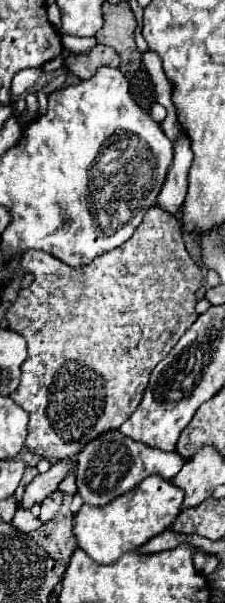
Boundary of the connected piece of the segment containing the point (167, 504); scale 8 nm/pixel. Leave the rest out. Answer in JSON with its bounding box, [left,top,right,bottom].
[73,475,185,565]

